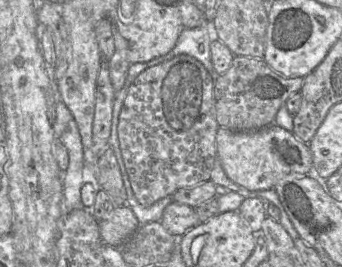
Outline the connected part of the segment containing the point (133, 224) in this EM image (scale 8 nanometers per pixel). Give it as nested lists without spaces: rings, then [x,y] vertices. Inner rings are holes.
[[[128,205],[115,207],[109,217],[98,222],[103,244],[120,247],[140,226]]]

